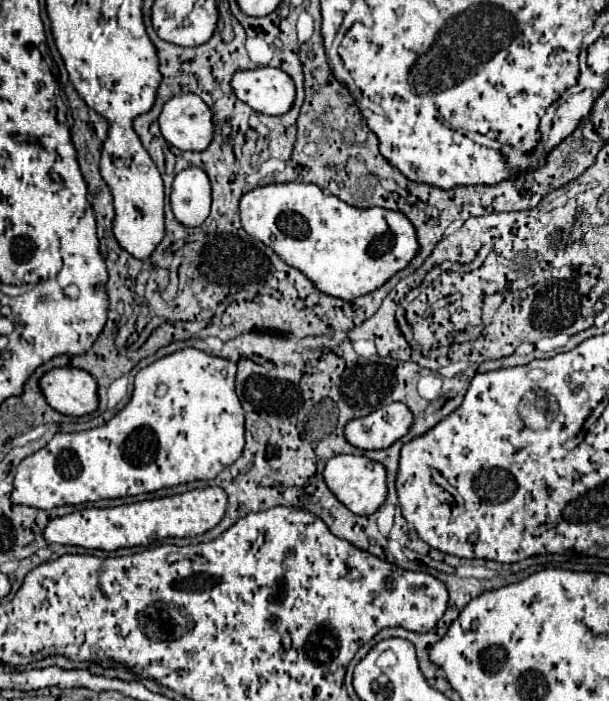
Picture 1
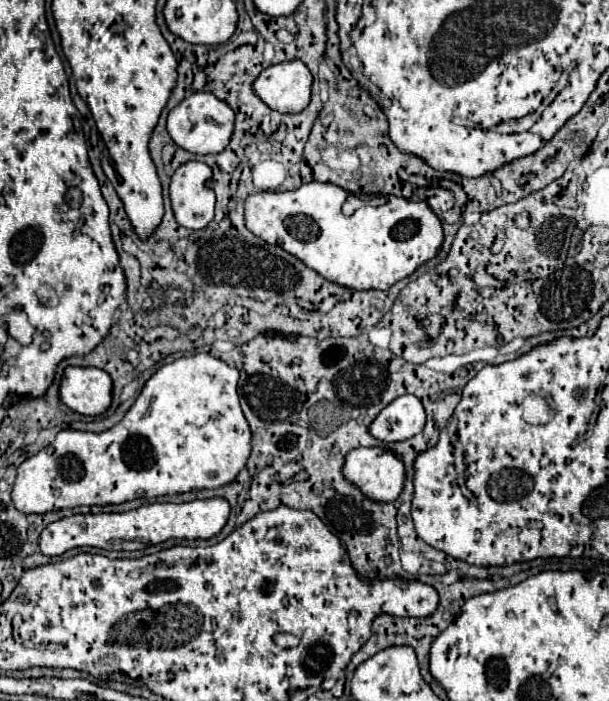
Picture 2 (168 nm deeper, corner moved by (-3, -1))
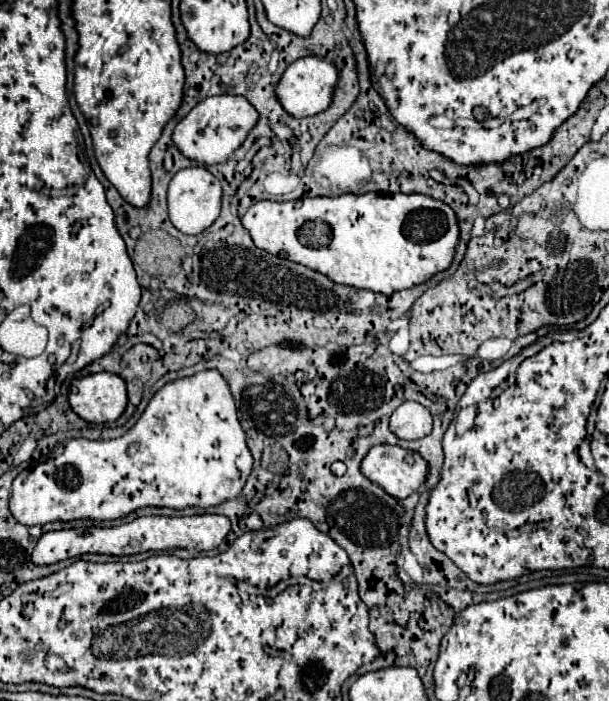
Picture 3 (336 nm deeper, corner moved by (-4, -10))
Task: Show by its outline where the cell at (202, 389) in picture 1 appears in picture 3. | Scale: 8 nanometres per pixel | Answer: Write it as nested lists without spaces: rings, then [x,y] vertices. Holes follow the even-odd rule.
[[[203,370],[187,378],[167,382],[137,420],[137,424],[115,440],[87,440],[73,438],[65,442],[63,454],[35,468],[23,470],[13,480],[13,492],[9,510],[25,526],[37,526],[45,522],[67,522],[79,518],[91,520],[115,520],[123,518],[143,506],[165,506],[183,510],[187,506],[217,506],[229,498],[235,498],[251,472],[253,456],[245,444],[245,432],[237,420],[237,406],[227,380],[219,370]]]

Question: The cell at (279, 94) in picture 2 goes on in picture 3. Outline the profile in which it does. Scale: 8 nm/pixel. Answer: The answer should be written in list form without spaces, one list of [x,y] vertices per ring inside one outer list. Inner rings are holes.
[[[307,56],[307,58],[299,58],[287,66],[287,70],[283,72],[283,76],[275,88],[275,96],[279,98],[279,104],[283,106],[283,110],[287,110],[291,116],[305,118],[305,116],[315,116],[317,112],[323,112],[325,108],[329,108],[331,92],[333,92],[335,84],[337,84],[335,66],[317,56]]]

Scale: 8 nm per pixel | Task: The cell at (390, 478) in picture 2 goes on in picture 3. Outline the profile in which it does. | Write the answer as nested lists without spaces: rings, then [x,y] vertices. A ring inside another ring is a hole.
[[[375,446],[361,462],[361,474],[393,498],[405,500],[427,476],[427,462],[401,446]]]

